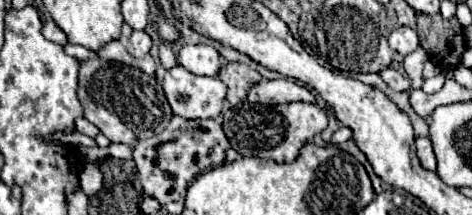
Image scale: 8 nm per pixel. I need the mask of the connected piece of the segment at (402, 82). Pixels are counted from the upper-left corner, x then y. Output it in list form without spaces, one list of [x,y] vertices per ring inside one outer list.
[[[388,67],[386,71],[382,71],[380,77],[382,77],[382,79],[386,81],[386,85],[392,87],[394,91],[410,91],[410,89],[412,89],[410,83],[408,83],[408,77],[406,77],[404,73],[392,69],[392,67]]]

